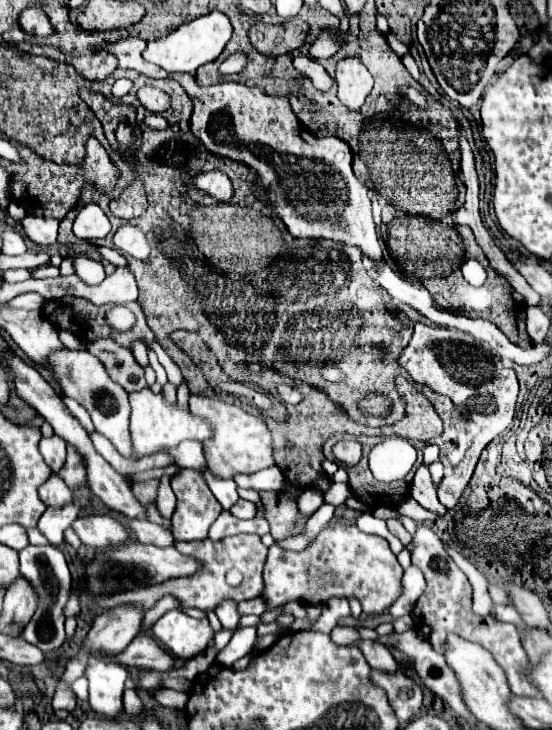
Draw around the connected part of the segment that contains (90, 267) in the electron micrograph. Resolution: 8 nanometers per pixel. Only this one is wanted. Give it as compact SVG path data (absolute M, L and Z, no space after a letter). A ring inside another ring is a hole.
M76 256L74 258L74 268L76 268L76 274L86 282L86 284L100 284L106 274L104 274L104 266L96 260L90 260L90 258L84 258L84 256Z

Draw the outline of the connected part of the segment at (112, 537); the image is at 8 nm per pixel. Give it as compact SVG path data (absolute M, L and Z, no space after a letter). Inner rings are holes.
M84 516L70 524L86 548L108 548L128 540L128 530L122 522L110 516Z

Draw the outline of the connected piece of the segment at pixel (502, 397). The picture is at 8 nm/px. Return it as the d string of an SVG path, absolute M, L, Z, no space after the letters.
M418 322L414 326L414 334L410 344L404 348L400 364L410 372L410 376L430 386L438 394L446 394L456 410L460 410L462 416L466 416L470 422L478 424L478 440L470 444L470 448L464 454L464 460L458 464L456 472L442 478L438 484L438 498L446 508L454 508L462 490L470 482L470 476L476 468L476 462L482 454L482 450L498 436L502 434L514 420L516 414L516 398L518 398L518 378L512 368L502 366L502 362L492 356L490 352L482 350L476 340L472 340L470 334L454 332L444 326L436 324L422 324Z

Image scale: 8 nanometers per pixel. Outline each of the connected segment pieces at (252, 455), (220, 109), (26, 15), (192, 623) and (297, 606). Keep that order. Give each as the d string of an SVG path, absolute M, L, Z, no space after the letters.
M196 392L190 394L190 410L214 422L214 438L204 446L206 464L214 474L222 478L232 478L238 472L252 474L276 464L272 454L272 436L262 418L246 412L236 404L228 404L220 398L212 398L208 394L196 394Z
M186 72L167 77L180 82L194 102L190 120L192 134L210 152L240 160L258 172L260 184L268 188L278 216L294 238L328 236L330 240L358 246L368 258L382 254L374 230L368 188L352 172L352 150L340 138L314 136L296 118L288 96L302 96L300 90L292 88L286 96L278 96L238 82L200 86L194 74Z
M32 6L32 8L26 8L22 14L20 14L20 26L32 34L32 36L50 36L52 34L52 26L48 22L48 16L40 10L40 6Z
M178 610L164 614L150 626L150 632L176 660L190 660L202 654L216 634L208 618L190 618Z
M290 602L285 605L281 614L292 614L295 619L308 619L305 607L299 602Z

